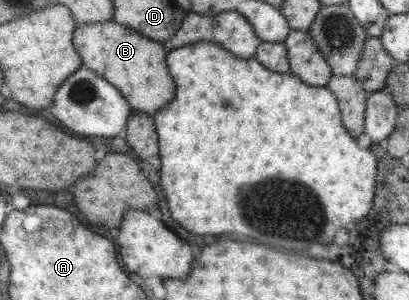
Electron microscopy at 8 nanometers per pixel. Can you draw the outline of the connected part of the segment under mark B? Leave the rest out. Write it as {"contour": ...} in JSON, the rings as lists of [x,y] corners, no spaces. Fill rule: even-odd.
{"contour":[[[108,22],[78,24],[72,36],[72,44],[81,58],[82,66],[102,76],[124,97],[130,108],[149,116],[164,108],[175,97],[175,83],[170,76],[164,58],[167,52],[156,42],[134,29]]]}

